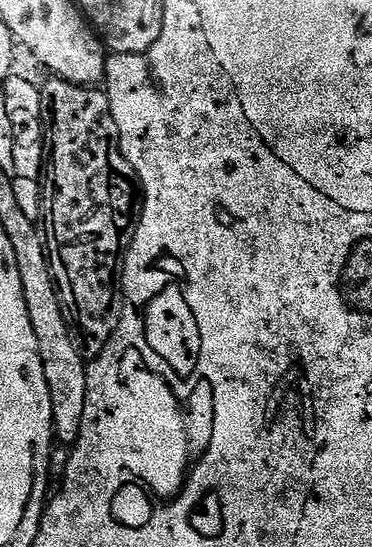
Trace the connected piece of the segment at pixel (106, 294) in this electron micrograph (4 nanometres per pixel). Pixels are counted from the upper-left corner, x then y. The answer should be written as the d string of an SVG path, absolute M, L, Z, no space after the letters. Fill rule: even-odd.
M56 76L48 79L46 86L40 87L41 108L47 119L47 176L53 181L53 199L48 199L47 213L43 218L43 241L49 255L49 271L53 274L53 280L57 284L57 296L61 300L61 312L65 315L65 323L70 326L73 333L73 344L76 346L81 357L92 360L101 355L105 345L109 343L109 337L115 332L115 328L121 319L121 267L125 264L125 252L129 249L129 239L133 237L135 229L135 215L139 210L139 194L135 189L133 169L127 164L127 160L121 155L121 144L117 132L117 125L111 112L108 93L101 88L76 86L70 82L64 82Z

